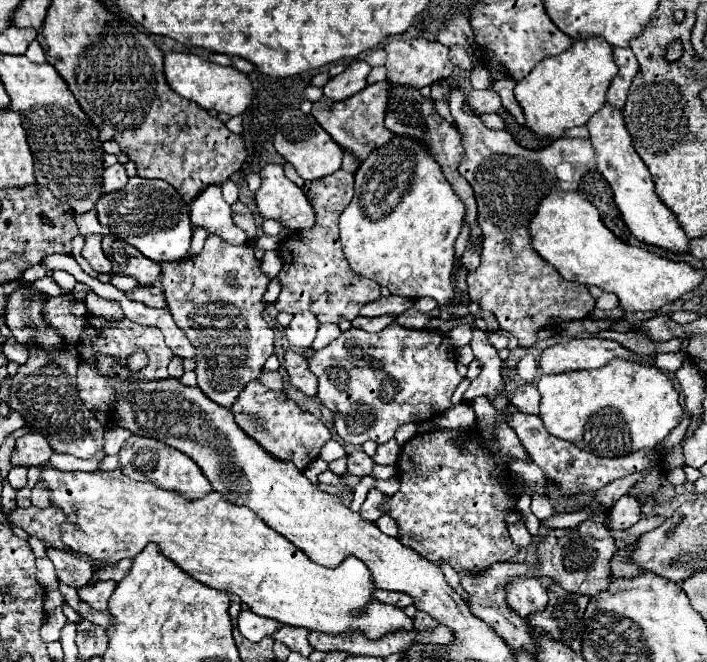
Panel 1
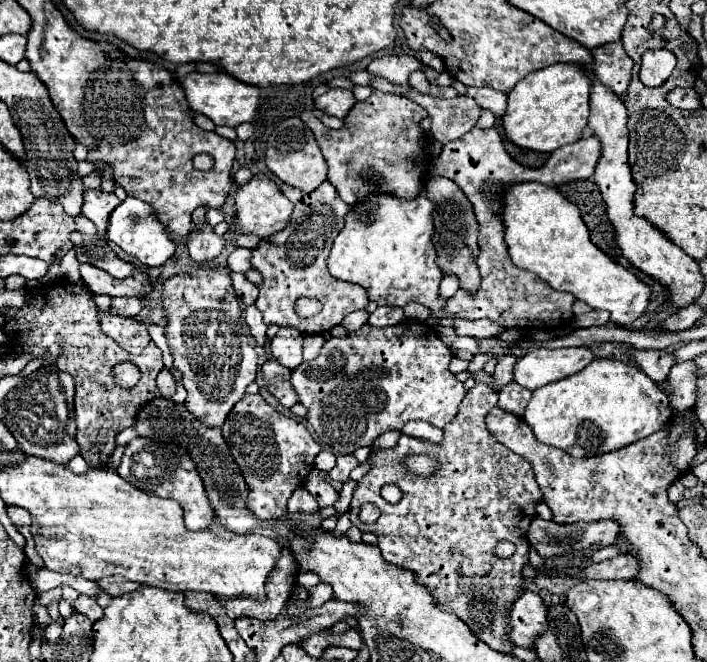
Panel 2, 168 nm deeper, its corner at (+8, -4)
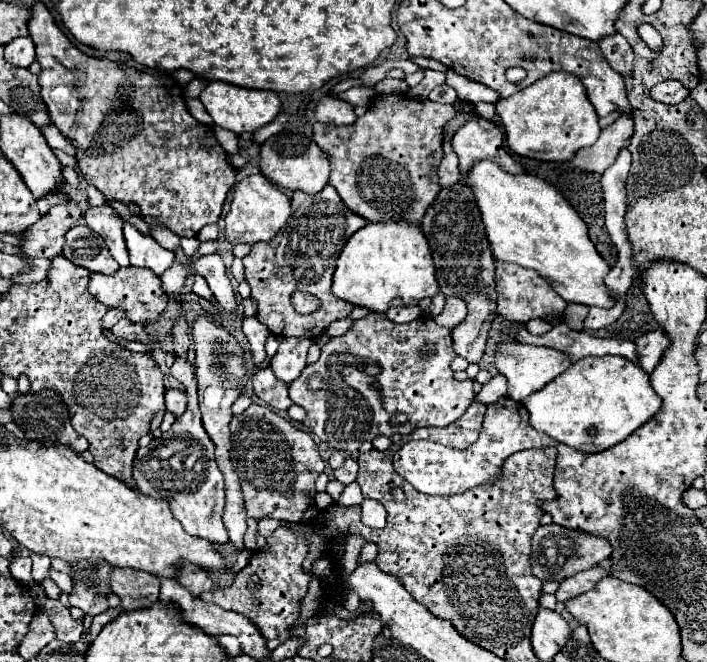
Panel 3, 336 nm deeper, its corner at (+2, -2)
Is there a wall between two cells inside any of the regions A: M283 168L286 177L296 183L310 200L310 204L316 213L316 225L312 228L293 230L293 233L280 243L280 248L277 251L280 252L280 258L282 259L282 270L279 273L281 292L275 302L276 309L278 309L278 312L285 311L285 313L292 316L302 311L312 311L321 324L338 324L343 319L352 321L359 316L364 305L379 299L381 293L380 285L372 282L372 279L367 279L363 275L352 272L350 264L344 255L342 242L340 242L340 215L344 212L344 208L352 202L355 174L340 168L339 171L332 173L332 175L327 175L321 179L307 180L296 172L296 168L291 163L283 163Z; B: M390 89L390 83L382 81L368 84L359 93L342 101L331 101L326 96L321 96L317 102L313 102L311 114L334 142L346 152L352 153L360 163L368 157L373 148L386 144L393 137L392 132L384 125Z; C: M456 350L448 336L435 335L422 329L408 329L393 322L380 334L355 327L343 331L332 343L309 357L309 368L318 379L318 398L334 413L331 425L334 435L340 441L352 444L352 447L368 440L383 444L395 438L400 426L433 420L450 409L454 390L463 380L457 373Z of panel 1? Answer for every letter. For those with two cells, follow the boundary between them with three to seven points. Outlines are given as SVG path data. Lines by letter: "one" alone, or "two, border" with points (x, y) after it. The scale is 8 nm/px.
A: one
B: one
C: one

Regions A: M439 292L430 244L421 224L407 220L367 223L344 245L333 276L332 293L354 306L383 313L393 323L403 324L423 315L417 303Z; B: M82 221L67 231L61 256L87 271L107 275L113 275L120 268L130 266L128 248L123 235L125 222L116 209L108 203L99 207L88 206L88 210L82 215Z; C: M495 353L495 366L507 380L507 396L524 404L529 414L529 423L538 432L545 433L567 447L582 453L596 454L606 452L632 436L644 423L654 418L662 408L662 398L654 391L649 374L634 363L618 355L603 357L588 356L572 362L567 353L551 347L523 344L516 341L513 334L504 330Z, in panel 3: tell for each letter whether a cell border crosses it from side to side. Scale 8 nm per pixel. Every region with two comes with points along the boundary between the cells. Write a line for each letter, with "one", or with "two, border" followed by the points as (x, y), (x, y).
A: two, border (416, 306), (396, 305), (385, 312)
B: two, border (82, 222), (93, 229), (105, 241), (110, 255), (121, 267)
C: two, border (573, 362), (564, 372), (558, 374), (537, 391), (531, 392), (520, 401)

